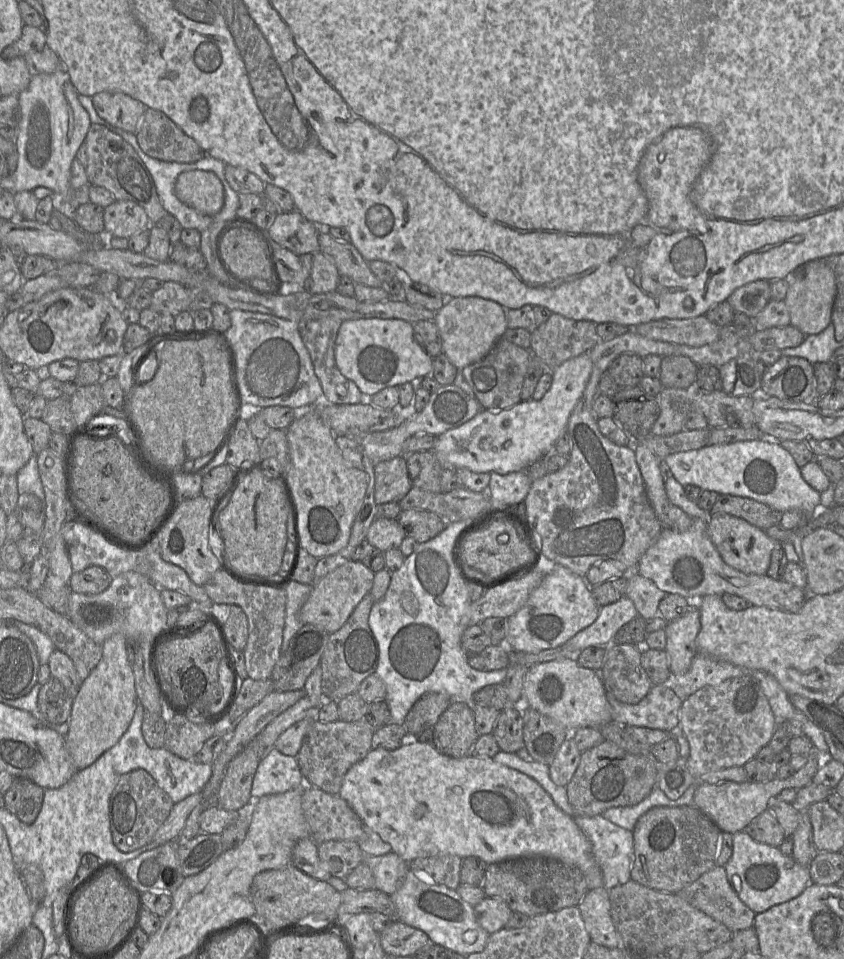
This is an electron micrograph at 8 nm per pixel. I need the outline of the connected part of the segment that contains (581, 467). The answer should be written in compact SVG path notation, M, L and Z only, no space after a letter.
M629 329L627 333L612 340L599 341L587 353L592 360L593 370L584 393L568 420L567 433L571 440L571 451L567 464L560 470L533 480L524 500L527 520L534 532L541 537L543 557L556 565L570 569L581 577L586 576L593 565L606 560L618 560L630 570L635 570L641 557L656 542L664 527L647 497L634 447L619 446L600 432L593 403L600 394L599 381L615 358L624 353L635 354L642 358L648 355L675 356L676 344L646 338Z

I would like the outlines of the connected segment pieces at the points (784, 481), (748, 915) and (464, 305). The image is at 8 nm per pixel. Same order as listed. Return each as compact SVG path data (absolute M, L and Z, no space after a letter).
M752 440L706 445L697 450L668 455L662 461L683 486L697 486L720 495L750 498L781 513L799 510L807 517L807 522L820 509L821 493L803 479L801 469L780 443Z
M722 866L713 867L676 894L733 932L754 925L756 913L739 898Z
M481 297L446 299L443 307L434 314L433 320L441 337L442 353L458 370L480 361L503 338L508 328L506 312L497 302Z

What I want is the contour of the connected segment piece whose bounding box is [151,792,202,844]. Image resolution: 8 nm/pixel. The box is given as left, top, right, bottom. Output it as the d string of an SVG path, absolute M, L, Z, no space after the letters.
M199 792L174 803L167 819L159 827L151 842L164 844L178 839L189 814L201 801L202 794Z

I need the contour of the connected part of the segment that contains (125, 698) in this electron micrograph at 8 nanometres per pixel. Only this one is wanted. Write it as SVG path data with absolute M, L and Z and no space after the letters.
M116 633L102 644L100 662L82 682L73 699L65 746L77 770L90 766L118 742L133 718L136 705L134 675L127 658L127 639Z

